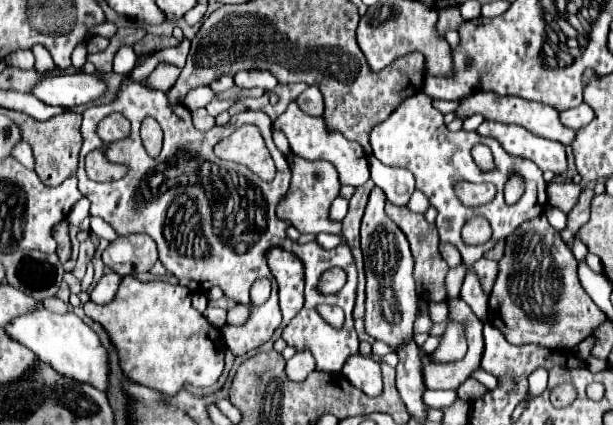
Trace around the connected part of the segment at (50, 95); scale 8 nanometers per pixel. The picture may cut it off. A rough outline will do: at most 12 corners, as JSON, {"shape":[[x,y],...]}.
{"shape":[[45,75],[31,93],[47,105],[77,107],[107,91],[103,75]]}

